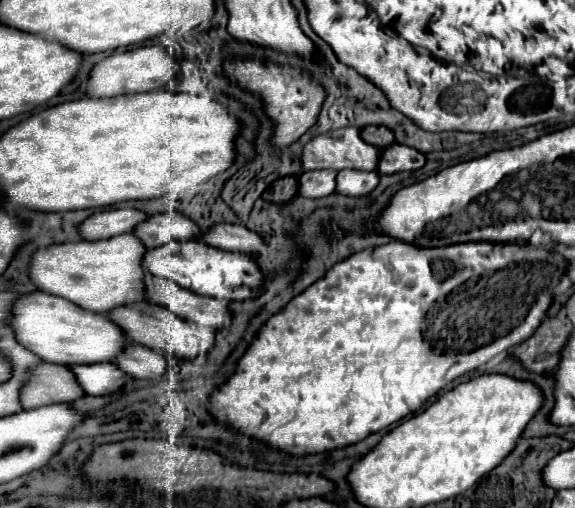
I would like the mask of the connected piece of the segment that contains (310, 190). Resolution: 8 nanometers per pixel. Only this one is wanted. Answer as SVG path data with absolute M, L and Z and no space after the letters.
M310 170L298 176L298 196L322 198L332 194L336 188L336 172L332 170Z

